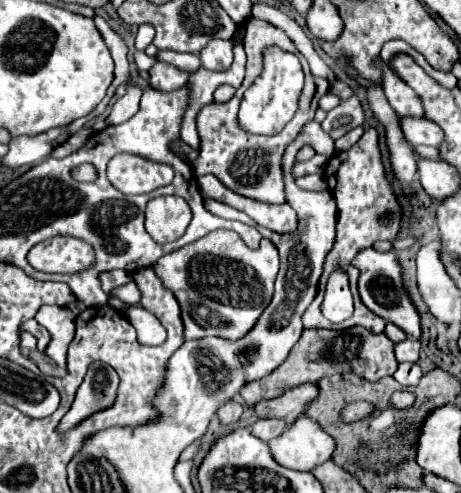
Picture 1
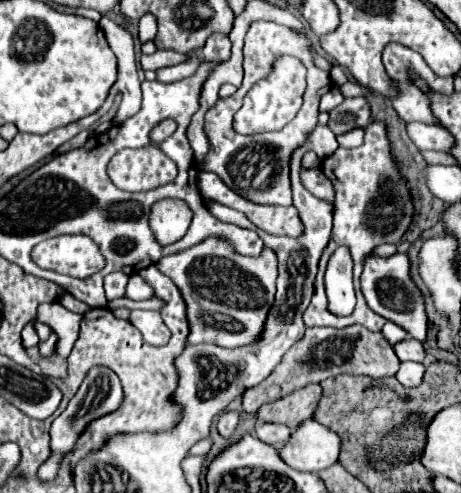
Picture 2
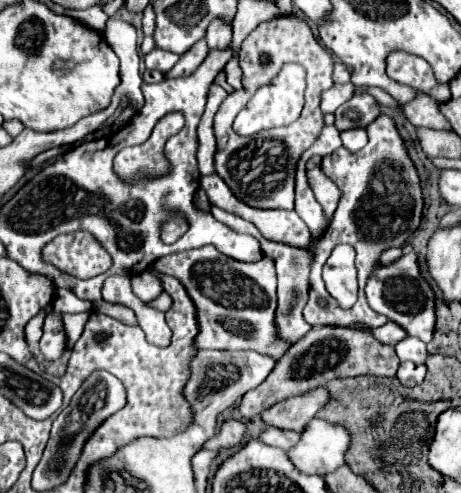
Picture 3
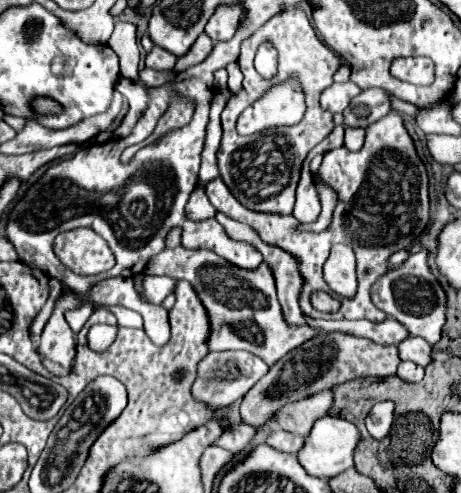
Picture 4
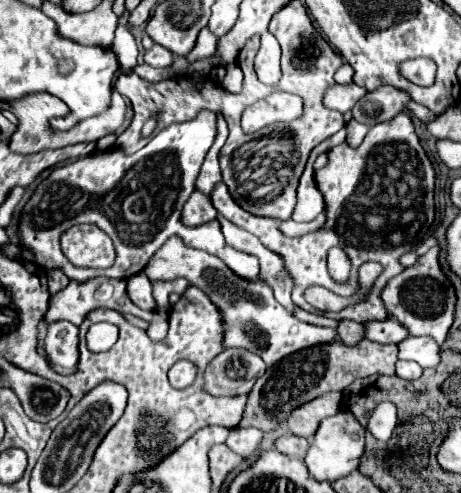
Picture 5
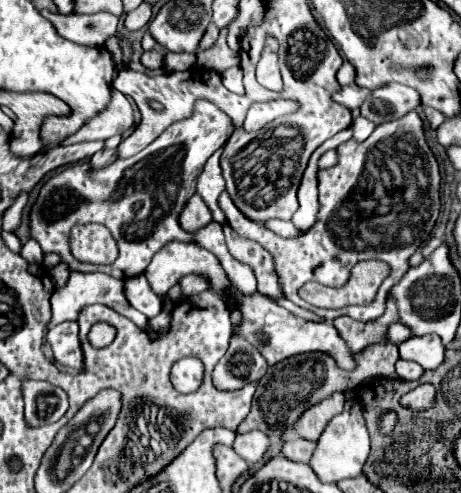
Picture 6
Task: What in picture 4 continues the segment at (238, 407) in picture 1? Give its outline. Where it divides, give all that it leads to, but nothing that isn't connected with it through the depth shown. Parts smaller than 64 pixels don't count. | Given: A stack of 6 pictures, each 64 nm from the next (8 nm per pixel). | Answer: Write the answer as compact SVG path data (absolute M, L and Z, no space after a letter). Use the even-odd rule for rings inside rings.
M240 422L240 424L228 424L224 428L224 432L222 432L222 436L214 444L236 454L236 452L240 452L240 450L244 450L248 446L248 442L252 440L254 432L256 430L252 426L248 426L248 424L244 424L244 422Z

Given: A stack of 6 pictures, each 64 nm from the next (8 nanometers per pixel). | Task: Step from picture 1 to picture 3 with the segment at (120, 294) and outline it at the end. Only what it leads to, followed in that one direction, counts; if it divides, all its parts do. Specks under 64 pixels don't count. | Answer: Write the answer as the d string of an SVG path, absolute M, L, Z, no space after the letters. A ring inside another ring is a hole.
M142 272L142 274L132 276L132 292L142 302L150 302L162 292L162 288L160 288L160 282L156 280L156 276L152 276L148 272Z

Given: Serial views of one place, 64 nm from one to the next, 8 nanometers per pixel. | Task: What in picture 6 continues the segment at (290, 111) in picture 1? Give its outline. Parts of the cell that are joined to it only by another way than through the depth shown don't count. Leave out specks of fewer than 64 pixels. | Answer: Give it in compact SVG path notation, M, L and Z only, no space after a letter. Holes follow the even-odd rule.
M272 100L272 102L252 104L247 111L243 128L247 132L257 132L268 125L268 122L286 114L294 114L296 110L298 110L298 102L294 100Z

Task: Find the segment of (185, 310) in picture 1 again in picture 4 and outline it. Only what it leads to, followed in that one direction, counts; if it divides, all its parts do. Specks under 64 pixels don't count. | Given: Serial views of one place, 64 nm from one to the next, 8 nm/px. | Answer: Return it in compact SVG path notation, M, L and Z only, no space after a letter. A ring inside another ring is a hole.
M168 246L160 252L160 256L154 256L150 264L150 274L182 278L192 284L210 320L210 336L206 342L210 350L248 350L272 366L292 348L310 340L312 334L318 334L314 328L288 328L284 324L276 298L274 276L266 262L262 262L256 270L244 270L212 250Z

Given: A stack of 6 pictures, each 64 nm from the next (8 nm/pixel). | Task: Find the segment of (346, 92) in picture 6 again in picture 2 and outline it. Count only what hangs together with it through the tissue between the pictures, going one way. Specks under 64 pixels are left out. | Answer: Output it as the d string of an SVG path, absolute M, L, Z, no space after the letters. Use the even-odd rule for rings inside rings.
M332 88L330 92L326 92L326 94L322 96L322 100L320 100L320 110L322 110L322 112L330 112L330 110L336 108L342 100L344 100L344 96L342 96L336 88Z

